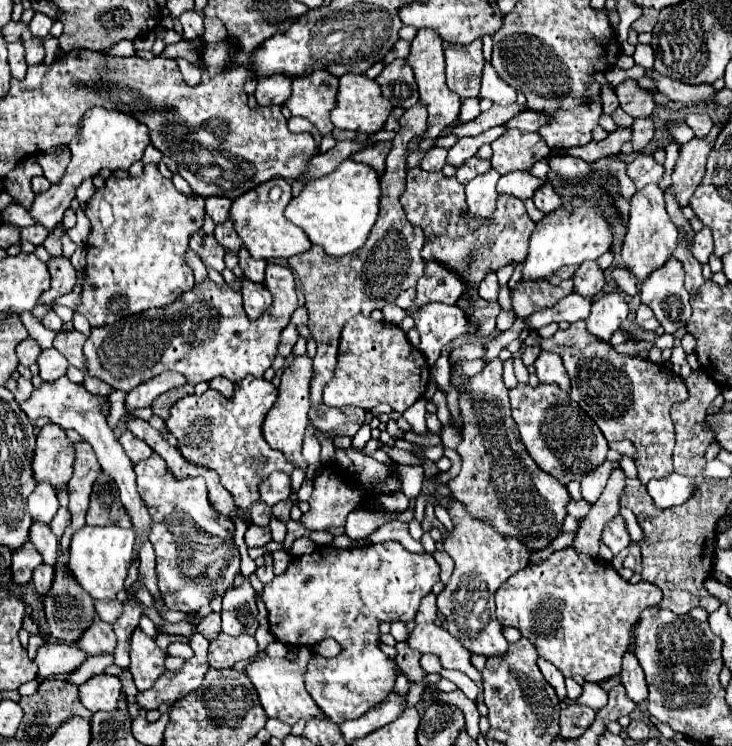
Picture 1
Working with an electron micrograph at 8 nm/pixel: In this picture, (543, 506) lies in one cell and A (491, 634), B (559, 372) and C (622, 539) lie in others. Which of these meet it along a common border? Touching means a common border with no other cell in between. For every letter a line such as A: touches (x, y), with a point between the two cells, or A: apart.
A: touches (492, 527)
B: apart
C: apart

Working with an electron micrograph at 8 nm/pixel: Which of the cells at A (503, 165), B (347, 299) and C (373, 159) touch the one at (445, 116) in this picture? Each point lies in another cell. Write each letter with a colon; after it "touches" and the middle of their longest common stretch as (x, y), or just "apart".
A: apart
B: touches (426, 123)
C: apart

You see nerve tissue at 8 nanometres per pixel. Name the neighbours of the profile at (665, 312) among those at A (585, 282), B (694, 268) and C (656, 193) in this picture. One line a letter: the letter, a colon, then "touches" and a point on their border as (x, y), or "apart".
A: apart
B: touches (684, 274)
C: touches (655, 269)

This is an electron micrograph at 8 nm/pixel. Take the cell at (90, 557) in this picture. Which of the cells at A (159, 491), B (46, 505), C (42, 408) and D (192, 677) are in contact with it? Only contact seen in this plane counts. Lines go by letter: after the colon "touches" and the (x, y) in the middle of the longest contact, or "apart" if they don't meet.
A: apart
B: apart
C: touches (135, 538)
D: apart

